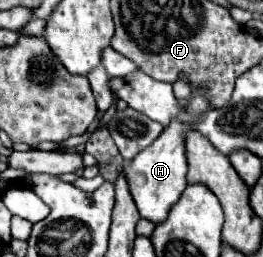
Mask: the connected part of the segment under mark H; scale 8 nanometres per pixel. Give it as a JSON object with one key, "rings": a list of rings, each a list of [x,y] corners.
{"rings":[[[173,119],[163,133],[153,141],[151,147],[143,149],[129,165],[125,167],[125,175],[129,181],[131,195],[135,199],[135,205],[139,209],[139,215],[143,219],[149,219],[153,223],[161,223],[167,219],[167,213],[173,203],[177,203],[179,195],[187,187],[187,153],[185,153],[185,137],[189,131],[193,131],[193,123]]]}

